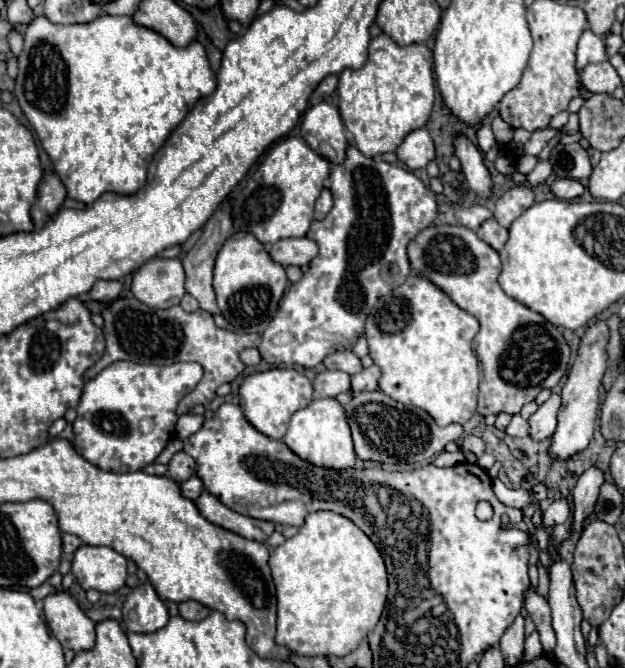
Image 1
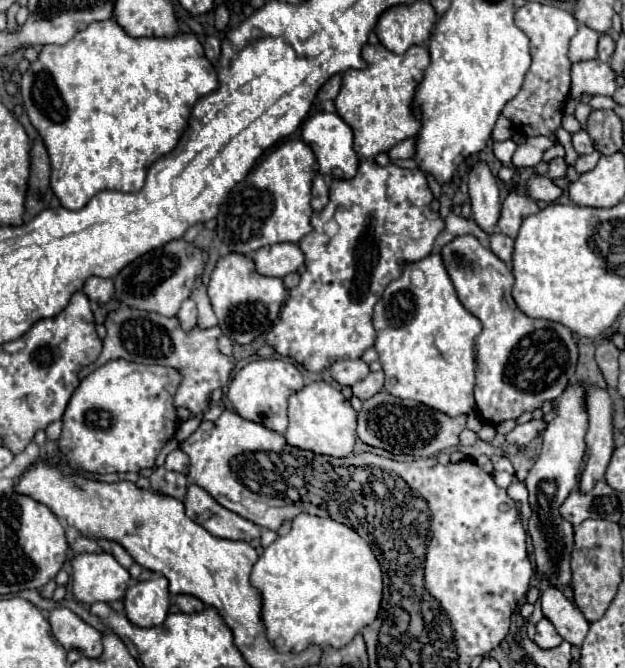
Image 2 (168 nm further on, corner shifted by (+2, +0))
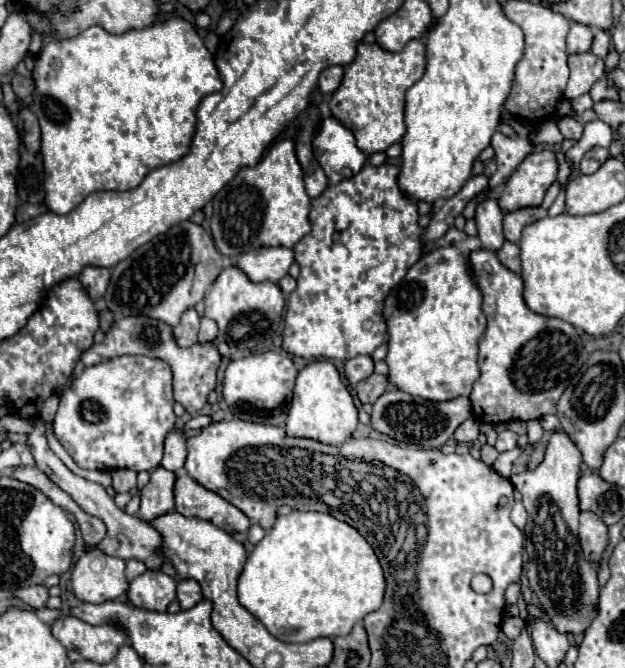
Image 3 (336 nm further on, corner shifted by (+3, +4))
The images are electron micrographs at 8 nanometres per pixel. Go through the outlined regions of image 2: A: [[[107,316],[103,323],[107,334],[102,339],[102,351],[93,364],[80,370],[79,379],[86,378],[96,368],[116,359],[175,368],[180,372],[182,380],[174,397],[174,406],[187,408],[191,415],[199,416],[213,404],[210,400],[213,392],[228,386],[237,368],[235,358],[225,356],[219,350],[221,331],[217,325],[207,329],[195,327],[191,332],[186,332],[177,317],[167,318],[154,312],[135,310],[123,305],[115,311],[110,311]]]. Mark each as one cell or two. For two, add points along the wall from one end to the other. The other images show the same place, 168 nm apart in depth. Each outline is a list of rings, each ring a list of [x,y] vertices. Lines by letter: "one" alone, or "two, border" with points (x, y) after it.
A: one

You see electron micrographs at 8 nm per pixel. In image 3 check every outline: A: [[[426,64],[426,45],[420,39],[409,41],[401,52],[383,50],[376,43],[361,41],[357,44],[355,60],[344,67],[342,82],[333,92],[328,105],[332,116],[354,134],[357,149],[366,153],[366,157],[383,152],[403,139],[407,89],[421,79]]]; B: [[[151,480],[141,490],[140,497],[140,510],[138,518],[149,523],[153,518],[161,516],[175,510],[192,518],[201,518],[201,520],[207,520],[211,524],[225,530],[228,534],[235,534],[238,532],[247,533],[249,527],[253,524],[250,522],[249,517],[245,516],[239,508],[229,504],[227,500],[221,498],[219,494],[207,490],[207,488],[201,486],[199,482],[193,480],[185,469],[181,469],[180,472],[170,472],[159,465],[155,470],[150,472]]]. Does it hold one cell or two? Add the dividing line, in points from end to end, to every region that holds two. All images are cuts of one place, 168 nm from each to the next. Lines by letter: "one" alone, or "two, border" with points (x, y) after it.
A: one
B: two, border (176, 473), (174, 482), (175, 509)

